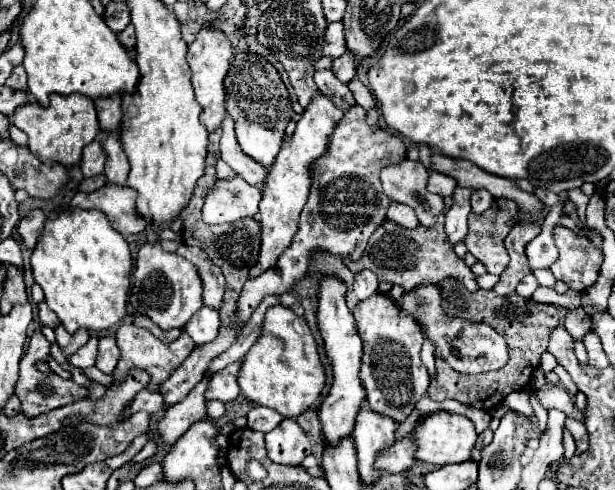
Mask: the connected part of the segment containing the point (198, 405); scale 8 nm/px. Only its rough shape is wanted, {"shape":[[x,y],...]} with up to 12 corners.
{"shape":[[209,378],[171,406],[157,434],[167,452],[191,424],[203,420]]}

